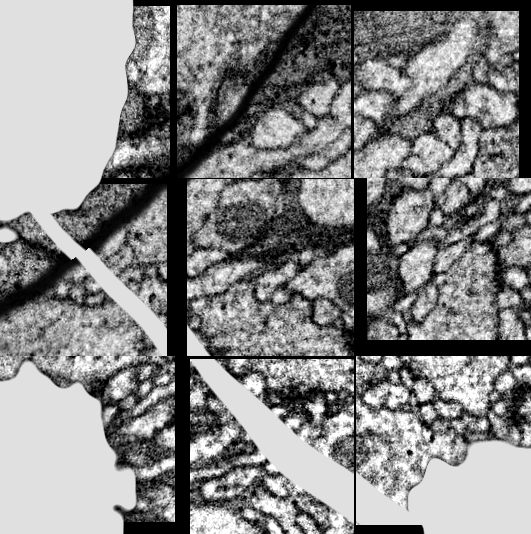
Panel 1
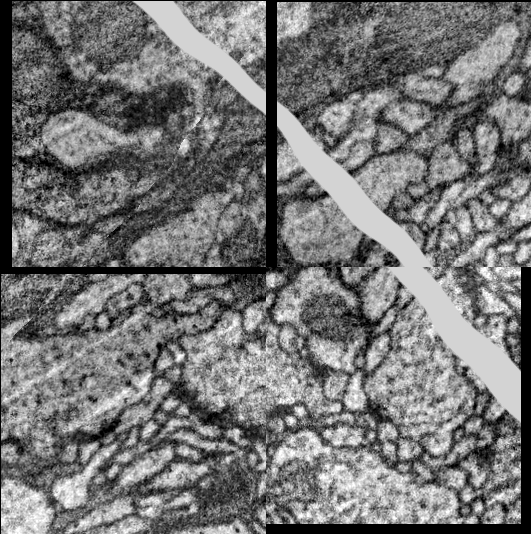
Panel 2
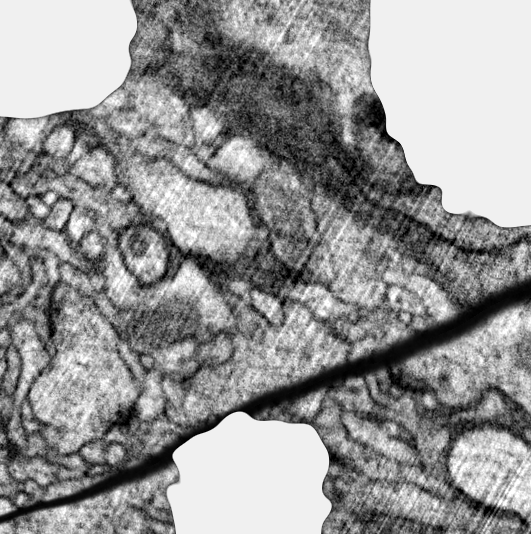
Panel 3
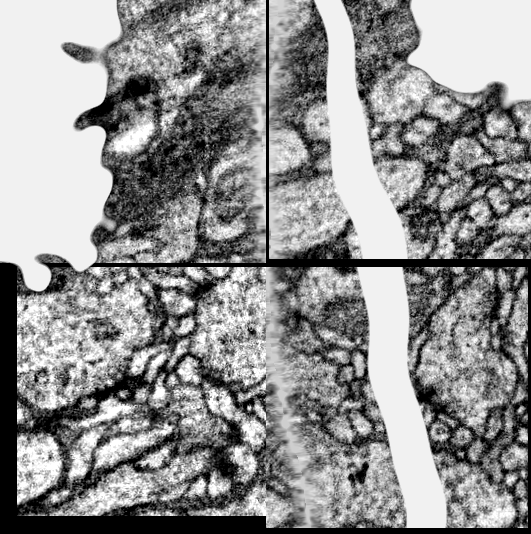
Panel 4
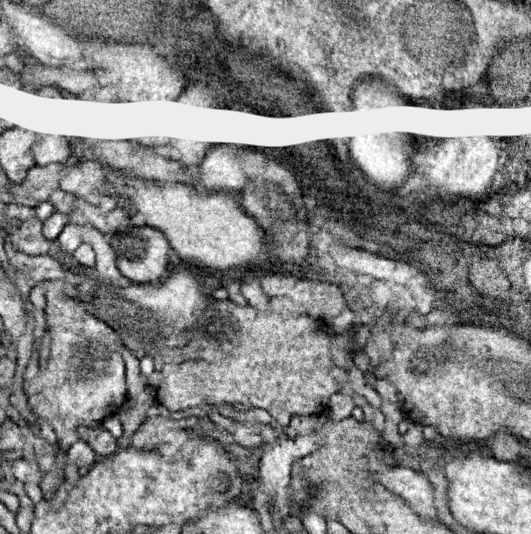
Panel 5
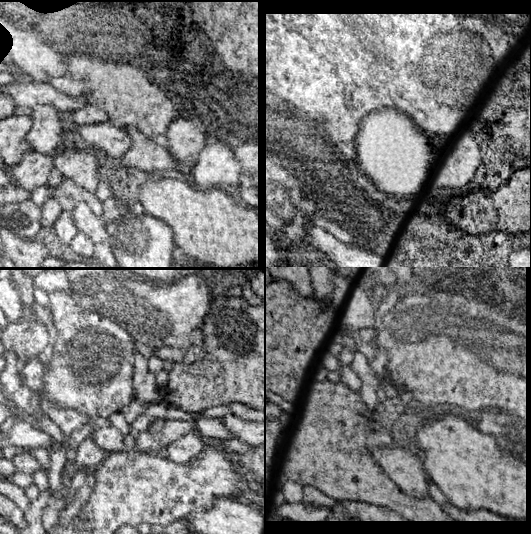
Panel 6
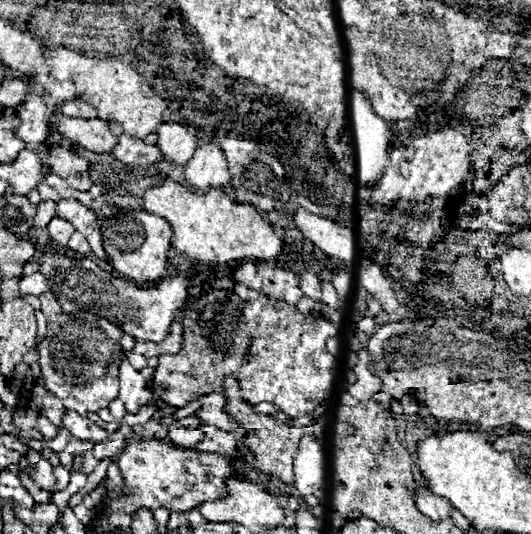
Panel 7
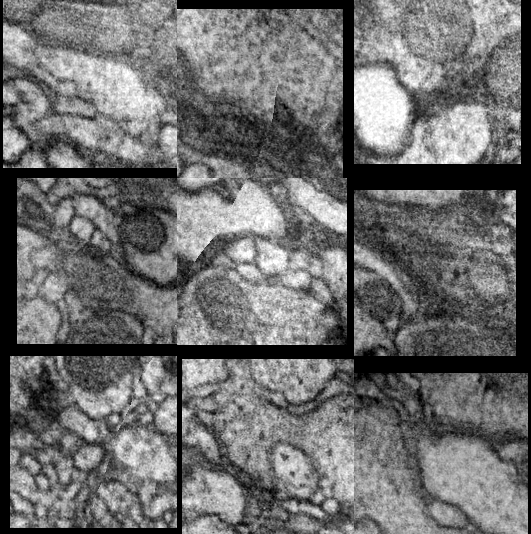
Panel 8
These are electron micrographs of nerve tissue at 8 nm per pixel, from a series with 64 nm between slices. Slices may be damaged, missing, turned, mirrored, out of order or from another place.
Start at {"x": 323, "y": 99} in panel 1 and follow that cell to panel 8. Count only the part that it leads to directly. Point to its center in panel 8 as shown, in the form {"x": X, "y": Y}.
{"x": 176, "y": 145}

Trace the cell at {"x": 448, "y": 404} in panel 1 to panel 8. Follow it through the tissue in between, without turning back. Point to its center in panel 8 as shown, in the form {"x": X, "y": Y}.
{"x": 87, "y": 458}

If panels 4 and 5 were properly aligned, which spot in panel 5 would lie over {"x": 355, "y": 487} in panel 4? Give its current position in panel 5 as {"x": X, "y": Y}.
{"x": 152, "y": 492}

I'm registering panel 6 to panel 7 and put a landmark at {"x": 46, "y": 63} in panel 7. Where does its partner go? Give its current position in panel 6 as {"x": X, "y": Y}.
{"x": 51, "y": 66}

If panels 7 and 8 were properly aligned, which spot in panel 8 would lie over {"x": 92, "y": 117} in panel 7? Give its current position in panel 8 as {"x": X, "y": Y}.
{"x": 97, "y": 116}

